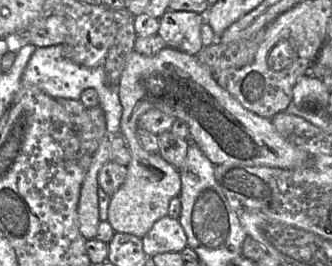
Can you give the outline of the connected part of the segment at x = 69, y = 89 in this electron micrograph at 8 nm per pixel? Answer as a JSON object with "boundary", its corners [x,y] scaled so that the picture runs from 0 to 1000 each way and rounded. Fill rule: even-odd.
{"boundary":[[[154,169],[111,177],[93,207],[63,289],[63,323],[111,331],[160,368],[238,376],[244,350],[262,331],[280,331],[298,361],[298,398],[319,447],[319,489],[328,508],[361,500],[367,395],[355,357],[355,323],[328,308],[313,248],[256,252],[217,233],[187,207],[187,173]]]}

